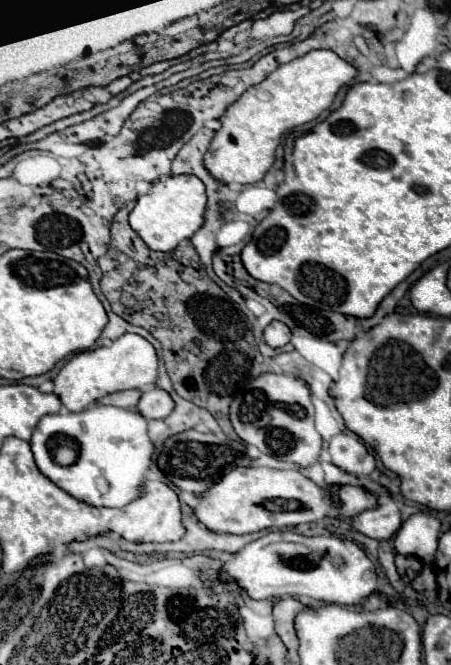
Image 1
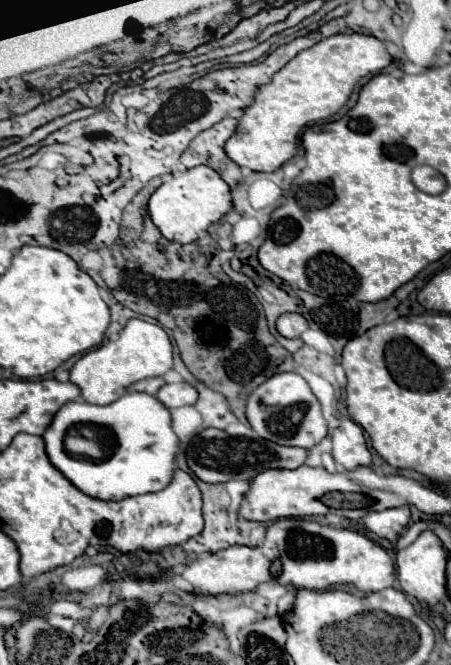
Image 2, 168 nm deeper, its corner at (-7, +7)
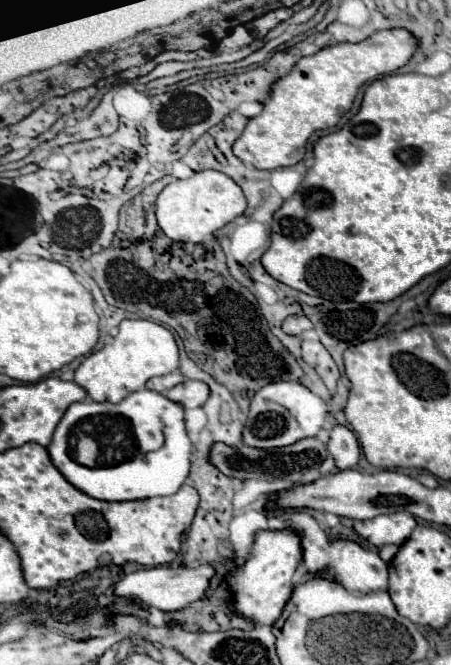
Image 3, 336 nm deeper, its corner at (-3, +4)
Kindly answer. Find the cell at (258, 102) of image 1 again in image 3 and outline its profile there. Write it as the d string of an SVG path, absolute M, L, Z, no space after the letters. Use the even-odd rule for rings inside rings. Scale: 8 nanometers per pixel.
M405 29L377 31L359 43L335 43L315 55L299 59L295 67L279 79L263 111L249 119L243 135L233 143L233 155L255 169L277 169L297 165L305 155L307 139L327 127L335 127L363 83L401 69L415 51L415 39Z

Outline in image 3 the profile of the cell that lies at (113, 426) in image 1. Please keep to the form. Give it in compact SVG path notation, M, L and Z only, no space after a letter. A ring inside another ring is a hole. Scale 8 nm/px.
M141 389L131 393L117 405L95 401L73 403L59 421L47 451L53 465L63 473L63 477L89 497L101 501L133 501L173 495L187 481L191 447L193 445L183 425L183 407L169 401L157 391ZM97 415L109 417L103 421L95 419ZM81 421L97 421L95 431L107 431L107 451L101 453L105 461L101 461L101 465L97 467L79 465L69 453L69 433Z

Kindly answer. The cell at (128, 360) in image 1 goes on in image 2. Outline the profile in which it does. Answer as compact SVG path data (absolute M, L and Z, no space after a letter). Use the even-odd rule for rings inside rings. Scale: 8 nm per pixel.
M131 318L121 336L113 342L107 342L87 354L83 354L75 366L71 368L71 382L81 388L81 396L89 404L111 404L123 394L133 382L145 380L149 376L163 376L173 368L173 348L167 332L153 322L145 322L141 318Z

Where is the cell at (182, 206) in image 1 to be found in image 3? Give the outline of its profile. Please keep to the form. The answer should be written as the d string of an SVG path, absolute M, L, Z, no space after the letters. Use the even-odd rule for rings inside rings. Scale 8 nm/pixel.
M199 171L189 179L171 181L157 197L155 213L159 229L171 239L181 243L201 243L207 235L225 227L235 217L243 215L247 203L241 187L219 171Z

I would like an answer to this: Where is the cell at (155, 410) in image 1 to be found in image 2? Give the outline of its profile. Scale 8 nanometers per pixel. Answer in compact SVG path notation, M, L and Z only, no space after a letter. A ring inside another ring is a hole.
M179 382L179 384L165 384L159 390L157 398L163 400L163 404L167 404L167 408L179 408L179 406L195 404L199 394L197 394L197 390L191 384Z

